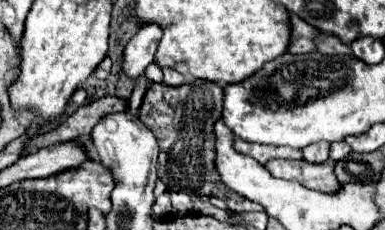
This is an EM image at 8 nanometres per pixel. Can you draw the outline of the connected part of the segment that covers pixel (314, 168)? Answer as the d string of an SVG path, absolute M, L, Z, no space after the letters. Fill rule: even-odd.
M270 159L266 169L280 179L298 181L308 189L318 189L332 193L338 189L338 179L334 177L334 165L326 163L306 163L304 159Z

